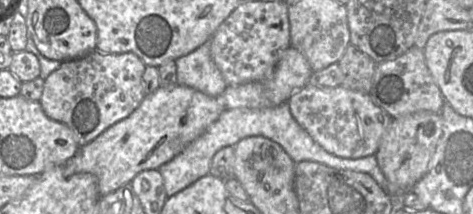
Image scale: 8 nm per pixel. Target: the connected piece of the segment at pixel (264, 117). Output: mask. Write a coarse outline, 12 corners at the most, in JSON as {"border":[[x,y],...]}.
{"border":[[287,102],[223,111],[158,168],[168,197],[209,175],[218,150],[262,136],[295,163],[367,173],[387,191],[374,155],[329,153]]}

